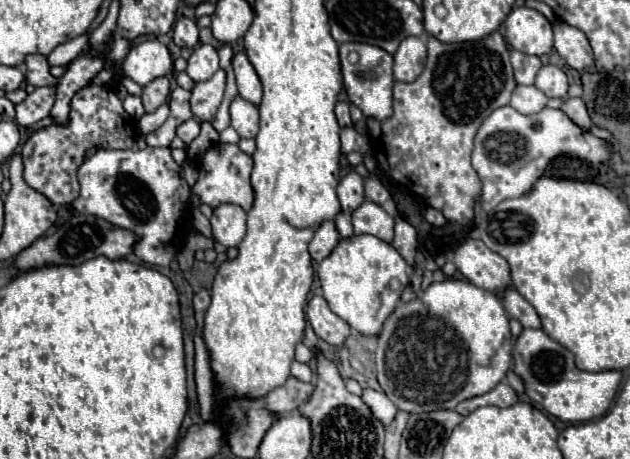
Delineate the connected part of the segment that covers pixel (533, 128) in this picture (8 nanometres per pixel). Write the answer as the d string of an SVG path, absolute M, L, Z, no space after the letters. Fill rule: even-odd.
M512 106L496 108L482 122L474 138L472 150L472 168L478 172L482 180L482 210L488 212L506 198L526 194L534 186L534 182L544 174L546 166L562 154L590 160L592 164L608 162L612 158L612 152L608 150L604 140L576 126L562 110L544 108L538 114L524 116L516 112ZM482 152L490 152L486 164L482 162Z

